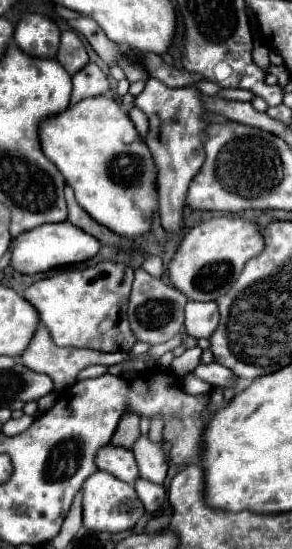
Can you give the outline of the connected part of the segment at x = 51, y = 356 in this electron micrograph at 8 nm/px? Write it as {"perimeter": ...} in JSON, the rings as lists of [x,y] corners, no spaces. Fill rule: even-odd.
{"perimeter":[[[37,324],[37,330],[29,342],[29,346],[25,348],[25,352],[21,354],[21,362],[29,368],[29,370],[35,370],[35,372],[41,372],[41,374],[47,374],[53,378],[55,382],[55,388],[57,390],[63,390],[63,388],[69,388],[73,386],[77,374],[91,366],[91,364],[103,364],[103,366],[111,366],[111,364],[119,364],[127,360],[127,354],[125,352],[115,352],[115,354],[105,354],[105,352],[97,352],[97,350],[81,350],[81,348],[59,348],[53,344],[53,340],[49,340],[49,330],[43,326],[43,324]]]}

